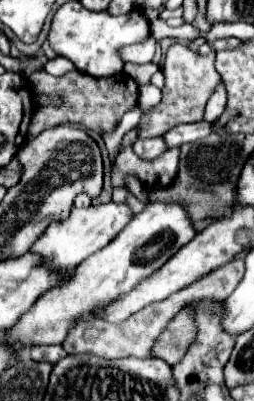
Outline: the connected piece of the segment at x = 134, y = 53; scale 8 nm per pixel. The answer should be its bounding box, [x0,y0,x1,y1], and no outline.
[120,34,156,64]

